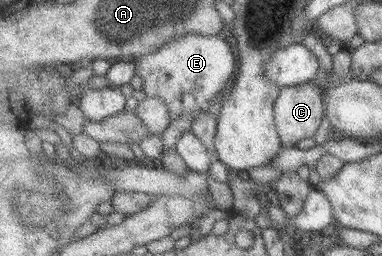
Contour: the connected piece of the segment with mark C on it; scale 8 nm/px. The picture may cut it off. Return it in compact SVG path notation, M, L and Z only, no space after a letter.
M310 81L302 86L282 88L275 104L277 130L281 135L284 146L296 147L301 140L313 138L323 124L326 115L325 92L316 82Z

